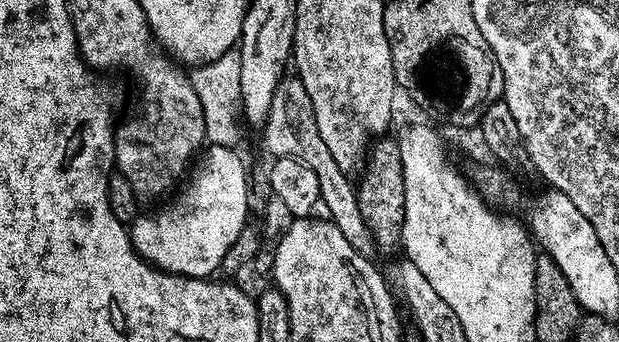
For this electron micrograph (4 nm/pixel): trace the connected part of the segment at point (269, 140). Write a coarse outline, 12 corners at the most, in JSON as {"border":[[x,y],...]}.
{"border":[[282,79],[263,125],[270,157],[315,172],[328,219],[359,254],[375,245],[354,181],[331,158],[301,80]]}

